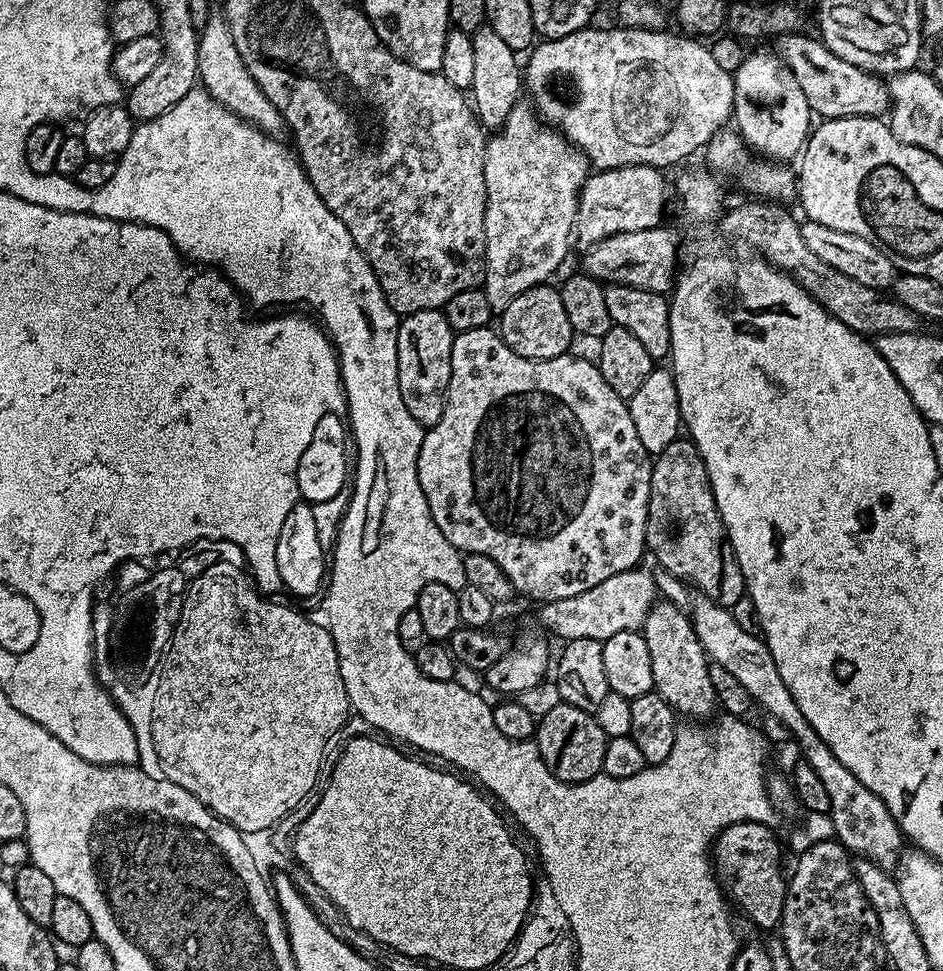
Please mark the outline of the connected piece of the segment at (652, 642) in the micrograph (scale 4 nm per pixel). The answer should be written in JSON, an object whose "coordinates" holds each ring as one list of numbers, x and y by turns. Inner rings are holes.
{"coordinates":[[656,602,644,620,642,634,650,650,650,670,654,670,652,687,677,713,708,712,716,704,710,682,710,657,694,630,689,613,676,604]]}

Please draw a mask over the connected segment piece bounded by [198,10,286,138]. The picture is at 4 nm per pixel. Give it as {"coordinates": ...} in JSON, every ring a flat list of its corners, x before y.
{"coordinates":[[213,11,206,26,198,32,198,77,199,83,210,93,213,98,224,108,231,110,236,116,240,116,248,124,253,124,266,135,276,138,279,132,285,131,286,125,282,114,262,94,262,88,246,70,246,62,242,62,242,54,238,54,238,46,234,46,234,36,230,34,230,26,225,20,223,11]]}

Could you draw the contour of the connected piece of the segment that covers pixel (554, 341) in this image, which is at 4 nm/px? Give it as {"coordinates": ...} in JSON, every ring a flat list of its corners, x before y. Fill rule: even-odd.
{"coordinates":[[545,282,518,294,506,310,499,313,498,331,500,336,522,358,531,360,549,360,565,355,568,348,574,341,574,333,570,326,570,318,566,318,566,310,562,307,562,298,560,297,559,287]]}

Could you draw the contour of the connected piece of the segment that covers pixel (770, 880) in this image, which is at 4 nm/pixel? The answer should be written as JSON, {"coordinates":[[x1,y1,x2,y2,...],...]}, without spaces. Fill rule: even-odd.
{"coordinates":[[741,820,724,828,714,840,714,872,731,903,748,915,750,923,775,929,782,918,788,880,786,868,784,872,780,865,780,844,770,829,757,820]]}

